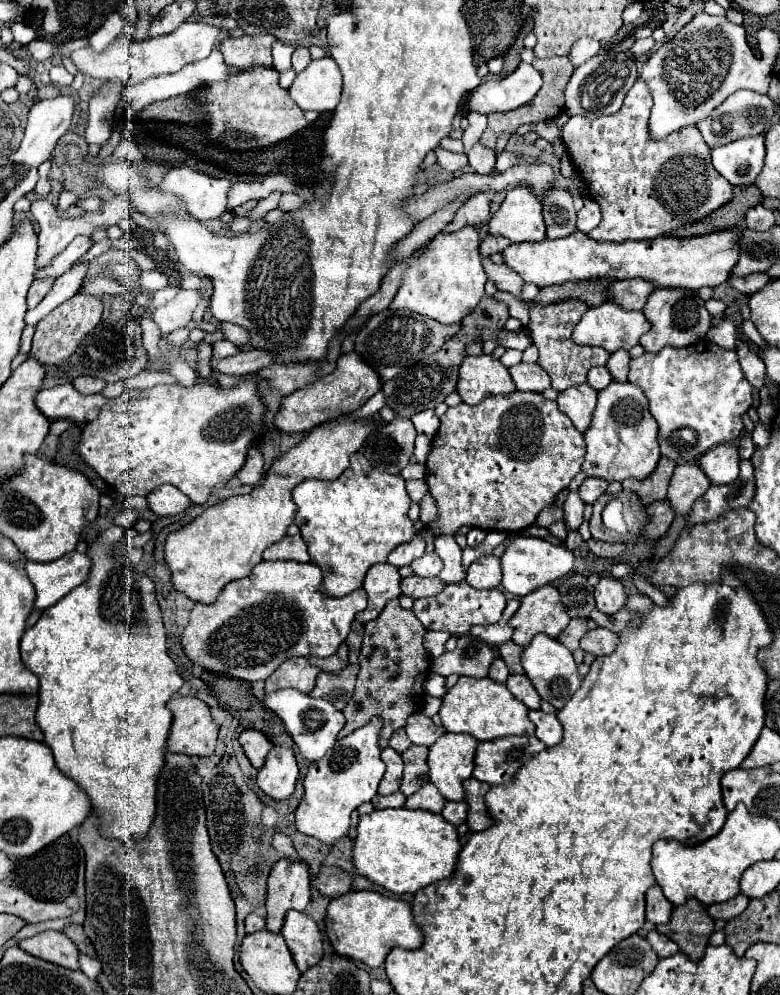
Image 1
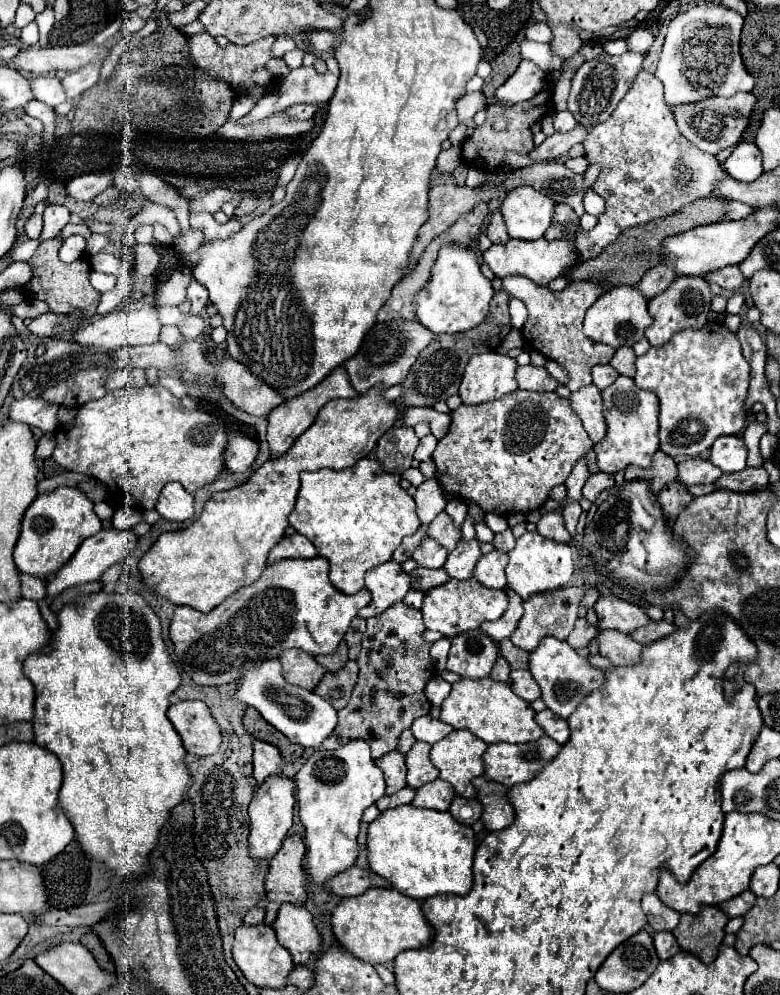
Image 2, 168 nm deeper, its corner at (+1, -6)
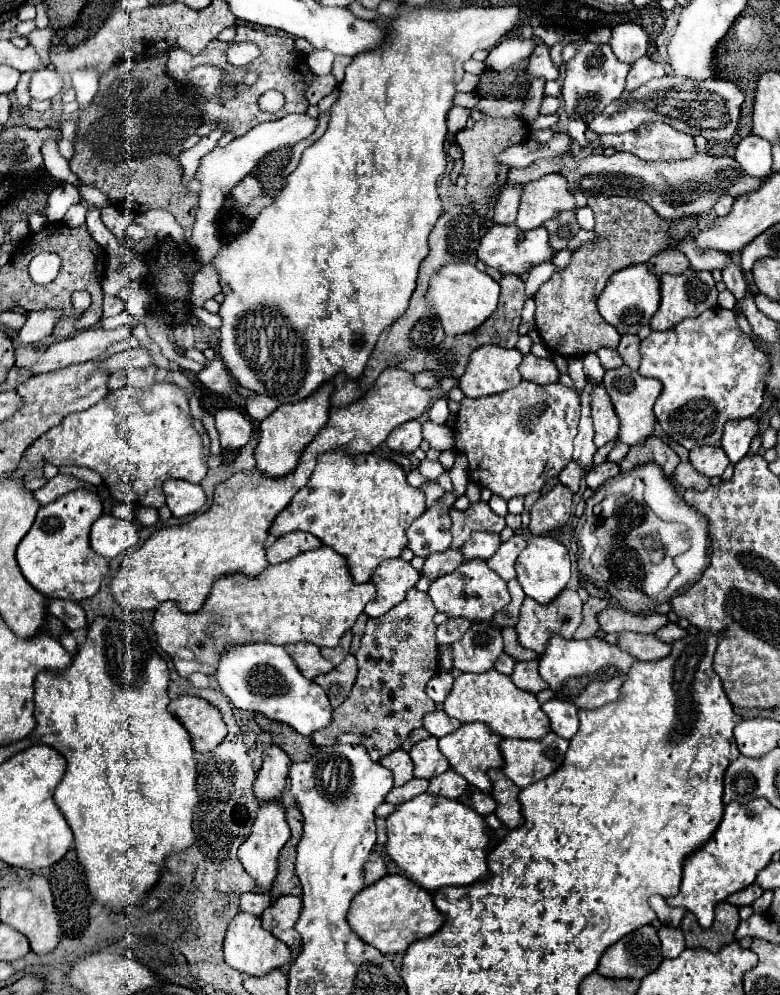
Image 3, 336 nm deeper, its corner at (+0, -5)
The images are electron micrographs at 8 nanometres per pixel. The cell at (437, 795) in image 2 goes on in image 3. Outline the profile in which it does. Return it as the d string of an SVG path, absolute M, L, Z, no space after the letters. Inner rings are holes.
M448 769L446 773L442 773L430 781L428 793L442 795L448 799L458 799L466 787L468 787L468 781L462 775L458 775L454 769Z

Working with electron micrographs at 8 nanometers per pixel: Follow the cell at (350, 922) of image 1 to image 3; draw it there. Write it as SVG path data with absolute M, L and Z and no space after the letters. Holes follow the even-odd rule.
M386 875L380 881L364 887L352 901L348 911L348 923L370 945L376 945L382 953L404 953L408 945L418 939L426 939L444 925L444 915L436 909L430 891L416 885L406 875Z

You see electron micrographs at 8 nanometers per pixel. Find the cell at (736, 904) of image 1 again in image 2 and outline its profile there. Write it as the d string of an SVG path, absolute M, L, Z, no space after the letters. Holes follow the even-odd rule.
M745 890L743 894L739 894L737 898L731 898L731 902L723 902L719 904L719 908L729 916L729 918L735 918L735 916L743 916L753 904L755 904L755 894L751 890Z

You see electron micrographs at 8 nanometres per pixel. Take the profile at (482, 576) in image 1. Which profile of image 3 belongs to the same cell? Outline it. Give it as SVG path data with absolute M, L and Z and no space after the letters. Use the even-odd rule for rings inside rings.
M514 533L508 541L504 541L498 551L488 559L488 567L492 571L496 571L504 581L510 581L512 577L516 577L514 571L514 563L520 555L520 551L526 547L526 539L522 537L522 533Z

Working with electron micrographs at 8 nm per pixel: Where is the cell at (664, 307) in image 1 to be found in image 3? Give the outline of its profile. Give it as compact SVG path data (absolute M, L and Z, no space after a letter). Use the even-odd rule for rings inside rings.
M688 269L688 271L680 273L680 275L662 275L662 279L660 279L660 295L662 295L660 307L658 307L656 315L650 321L650 327L654 331L668 331L668 329L672 329L672 325L680 323L682 319L696 317L702 311L716 307L718 291L716 291L716 281L714 281L710 271Z

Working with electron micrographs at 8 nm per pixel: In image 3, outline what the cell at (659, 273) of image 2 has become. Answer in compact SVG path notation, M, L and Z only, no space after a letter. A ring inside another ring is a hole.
M664 249L648 261L648 267L650 267L650 273L654 273L658 277L664 275L664 273L678 275L678 273L684 273L690 267L690 261L678 249Z

